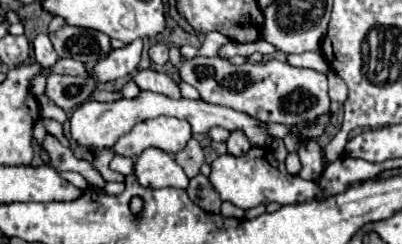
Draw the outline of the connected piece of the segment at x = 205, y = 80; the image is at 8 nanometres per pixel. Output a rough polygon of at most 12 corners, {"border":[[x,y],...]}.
{"border":[[170,61],[204,101],[296,125],[330,111],[324,73],[284,61]]}

